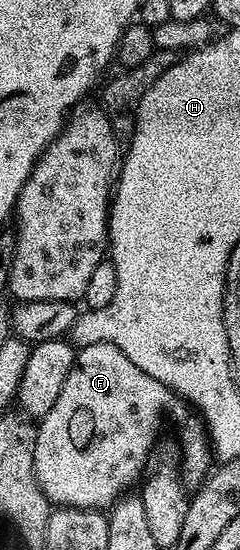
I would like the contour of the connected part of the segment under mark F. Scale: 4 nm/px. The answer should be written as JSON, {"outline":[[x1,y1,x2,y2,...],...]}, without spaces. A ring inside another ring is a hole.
{"outline":[[98,342,82,347,75,355,69,376,65,376,61,396,57,396,53,408,49,408,35,432,35,475,48,503,59,508,100,512,114,506,130,491,127,489,135,481,138,483,144,477,147,461,151,458,151,445,155,442,155,429,162,424,166,414,179,429,179,446,183,449,181,477,188,487,198,487,208,477,213,461,211,440,207,437,202,417,186,398,179,397,175,391,161,384,161,380,153,380,149,372,141,372,141,368,137,368,137,364,133,364,119,346]]}

